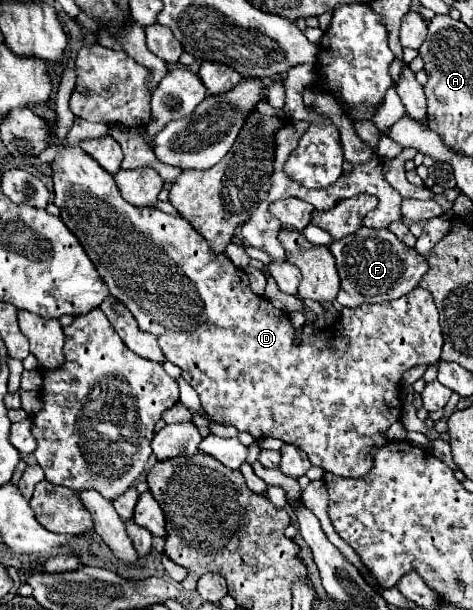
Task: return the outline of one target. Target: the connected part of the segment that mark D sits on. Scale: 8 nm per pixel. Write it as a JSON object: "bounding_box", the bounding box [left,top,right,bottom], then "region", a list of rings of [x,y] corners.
{"bounding_box":[50,143,442,477],"region":[[[64,143],[64,147],[56,155],[56,159],[50,163],[50,167],[52,167],[52,181],[54,181],[54,205],[60,207],[60,219],[66,223],[66,227],[82,243],[84,251],[88,253],[88,257],[96,265],[100,277],[108,285],[110,295],[118,297],[130,309],[130,313],[138,321],[140,331],[148,331],[148,333],[156,335],[164,357],[170,359],[174,365],[178,365],[186,373],[186,377],[190,379],[190,385],[194,387],[194,391],[200,397],[204,413],[214,423],[232,425],[238,431],[250,433],[256,441],[260,441],[264,437],[274,437],[274,439],[280,439],[284,443],[300,445],[300,449],[304,449],[308,453],[308,459],[310,459],[312,465],[316,465],[316,467],[320,467],[320,469],[324,469],[332,475],[338,475],[338,477],[362,477],[364,473],[370,471],[372,449],[384,447],[388,443],[384,433],[394,423],[394,401],[396,401],[396,419],[400,419],[402,399],[398,399],[398,397],[400,397],[400,389],[402,389],[402,385],[400,385],[402,373],[416,367],[416,365],[422,365],[422,363],[440,361],[442,329],[440,329],[440,323],[438,323],[438,309],[436,309],[436,305],[430,297],[430,291],[416,287],[408,295],[400,297],[398,301],[390,301],[390,303],[382,303],[382,305],[360,305],[356,309],[344,307],[340,311],[338,321],[328,325],[328,337],[326,337],[326,329],[322,329],[322,333],[318,331],[316,335],[304,335],[302,331],[292,327],[288,315],[282,309],[276,309],[270,301],[252,293],[248,277],[242,269],[234,267],[234,263],[228,257],[214,257],[214,253],[210,253],[210,249],[206,249],[206,241],[202,241],[202,237],[198,237],[198,233],[194,233],[194,229],[190,229],[188,221],[184,221],[182,217],[166,215],[166,213],[152,209],[152,207],[134,207],[134,205],[126,203],[122,199],[120,191],[118,191],[114,177],[110,173],[106,173],[78,145],[66,145]]]}

